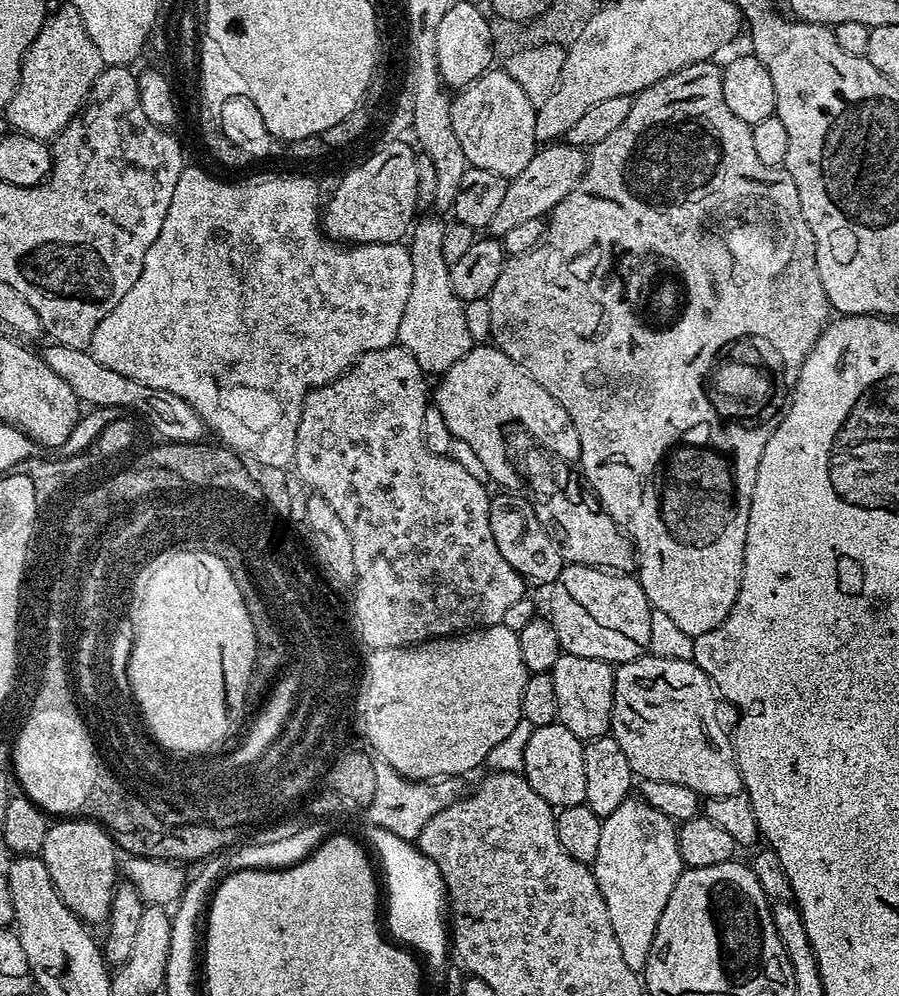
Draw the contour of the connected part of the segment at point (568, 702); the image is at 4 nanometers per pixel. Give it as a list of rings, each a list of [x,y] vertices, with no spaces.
[[[562,654],[554,662],[551,670],[554,682],[554,698],[558,700],[556,719],[581,740],[587,742],[607,736],[612,723],[612,694],[614,688],[614,668],[607,660],[582,658]]]

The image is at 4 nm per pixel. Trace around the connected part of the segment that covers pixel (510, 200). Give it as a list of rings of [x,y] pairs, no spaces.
[[[552,142],[543,145],[530,160],[529,165],[520,174],[508,180],[505,197],[500,207],[490,218],[487,233],[494,238],[522,227],[524,224],[540,217],[545,217],[574,188],[585,170],[587,157],[577,146],[565,142]]]

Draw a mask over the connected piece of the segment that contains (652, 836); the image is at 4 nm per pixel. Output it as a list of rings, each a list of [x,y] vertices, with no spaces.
[[[639,798],[624,800],[614,814],[602,820],[602,839],[590,867],[606,902],[606,914],[610,914],[622,959],[637,974],[643,973],[658,918],[662,918],[662,910],[666,910],[666,902],[686,867],[678,850],[677,831],[673,820]]]

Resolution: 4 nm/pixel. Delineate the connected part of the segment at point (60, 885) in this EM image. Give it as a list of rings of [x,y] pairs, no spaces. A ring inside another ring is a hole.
[[[64,818],[53,823],[46,834],[42,859],[62,902],[85,925],[103,925],[111,917],[112,893],[118,883],[118,849],[101,825],[87,818]]]

